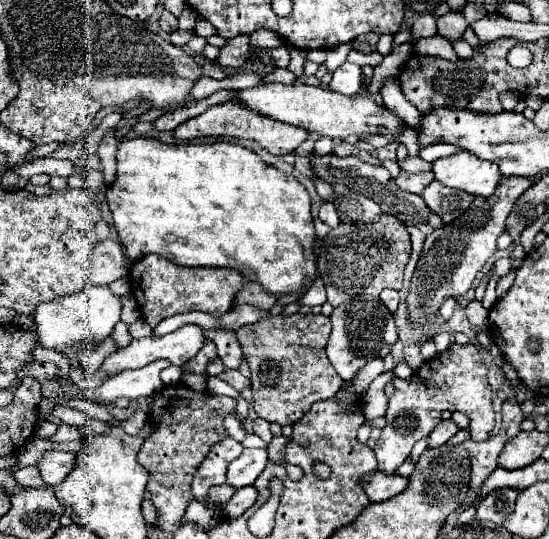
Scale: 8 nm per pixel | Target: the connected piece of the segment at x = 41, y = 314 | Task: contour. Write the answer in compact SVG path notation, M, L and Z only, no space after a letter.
M86 285L74 295L64 295L56 297L54 301L40 303L34 313L34 323L36 323L36 335L42 347L54 349L60 353L66 353L74 357L80 347L88 341L104 341L106 337L112 335L114 325L120 321L120 297L110 293L106 285Z

